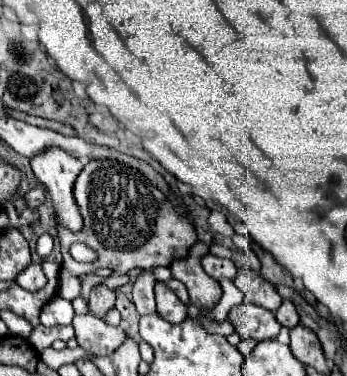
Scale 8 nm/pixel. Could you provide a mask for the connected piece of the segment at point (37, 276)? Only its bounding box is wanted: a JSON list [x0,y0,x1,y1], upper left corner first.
[16,263,47,291]

